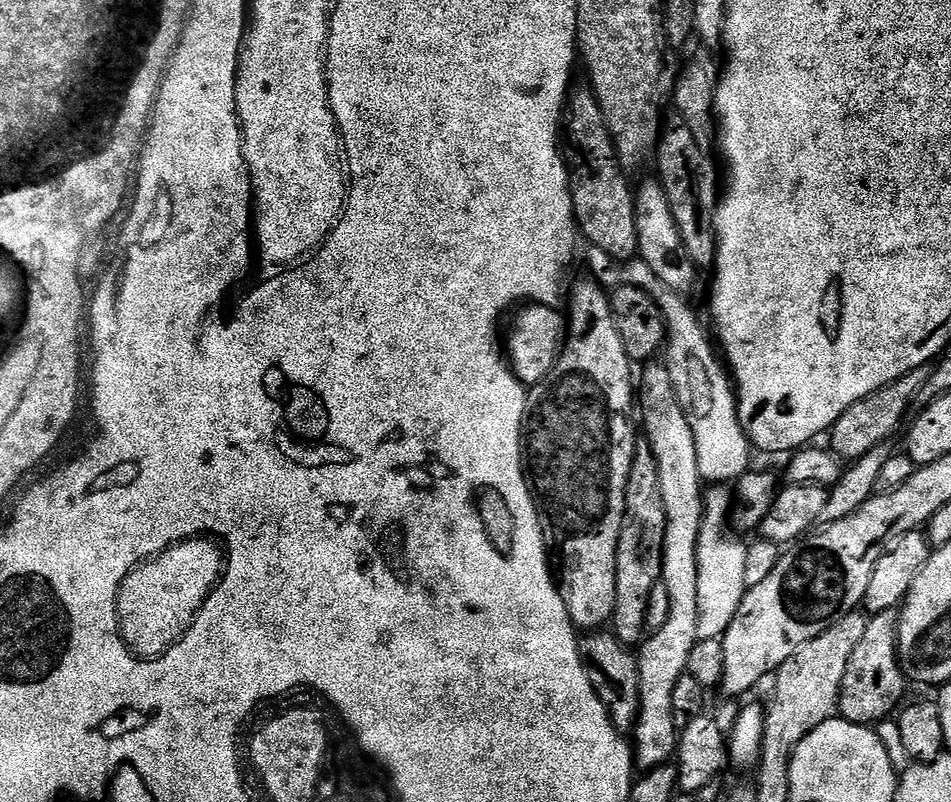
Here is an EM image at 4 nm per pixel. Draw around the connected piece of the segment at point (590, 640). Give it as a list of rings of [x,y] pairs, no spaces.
[[[592,630],[579,641],[580,655],[588,670],[588,677],[606,706],[610,718],[621,730],[635,729],[640,717],[640,661],[630,653],[629,645],[622,643],[611,631]]]

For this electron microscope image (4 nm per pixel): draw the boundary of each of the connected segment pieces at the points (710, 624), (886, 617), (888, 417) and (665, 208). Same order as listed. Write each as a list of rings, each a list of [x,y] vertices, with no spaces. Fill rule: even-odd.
[[[712,486],[703,493],[704,517],[697,542],[698,570],[698,637],[718,640],[734,622],[738,606],[746,591],[744,579],[748,576],[748,552],[730,531],[730,517],[734,507],[734,492],[728,486]]]
[[[895,608],[885,612],[875,613],[866,626],[864,640],[858,642],[854,654],[850,654],[848,672],[842,678],[840,687],[840,702],[838,712],[843,719],[851,724],[865,726],[875,725],[875,720],[897,711],[896,703],[904,692],[906,677],[900,671],[898,663],[898,630],[900,629],[900,614]]]
[[[925,366],[882,386],[882,390],[862,398],[862,402],[854,402],[854,406],[850,406],[850,410],[846,410],[846,414],[842,414],[842,418],[838,418],[838,422],[830,429],[832,451],[840,457],[841,461],[851,462],[870,454],[874,446],[891,441],[890,438],[895,434],[896,427],[903,422],[912,399],[915,401],[919,397],[925,382],[931,377],[932,368]]]
[[[638,188],[635,191],[634,199],[636,202],[639,259],[644,260],[646,266],[650,266],[650,270],[654,270],[654,274],[658,274],[658,278],[662,278],[662,282],[666,286],[670,286],[676,292],[691,293],[691,288],[696,284],[698,269],[694,262],[690,262],[690,256],[686,254],[686,246],[682,242],[682,234],[678,234],[678,226],[674,222],[674,214],[670,210],[670,202],[666,198],[663,189],[646,190]]]

